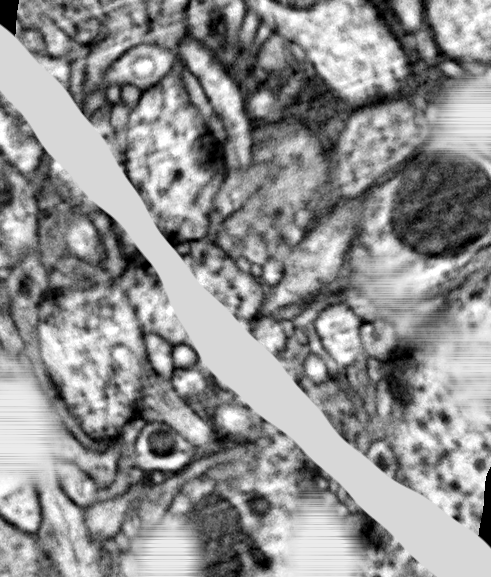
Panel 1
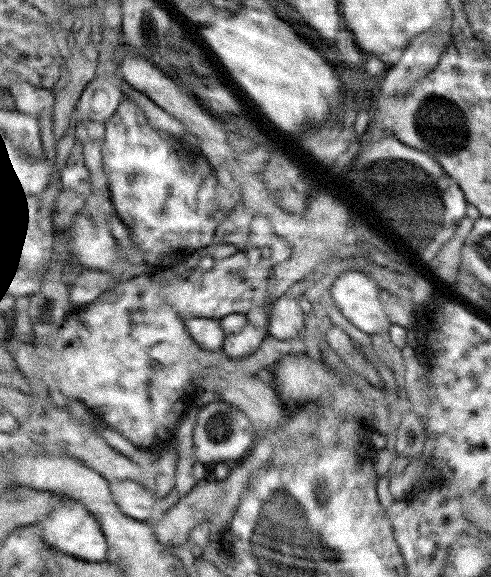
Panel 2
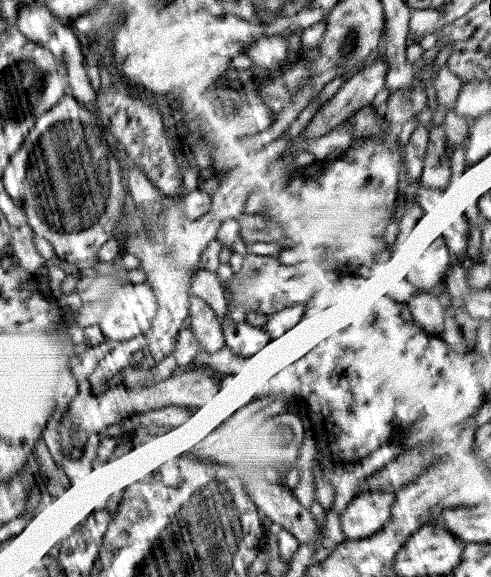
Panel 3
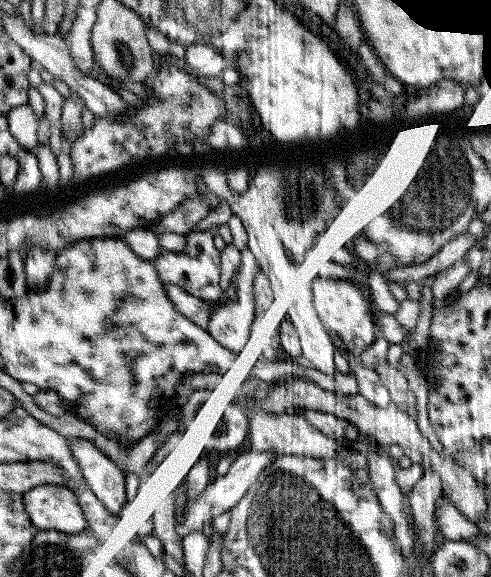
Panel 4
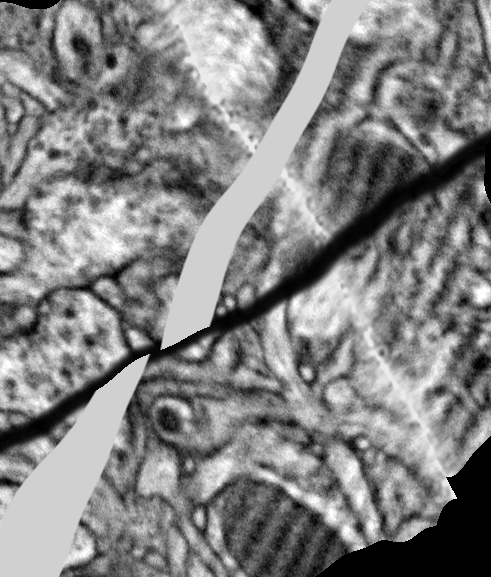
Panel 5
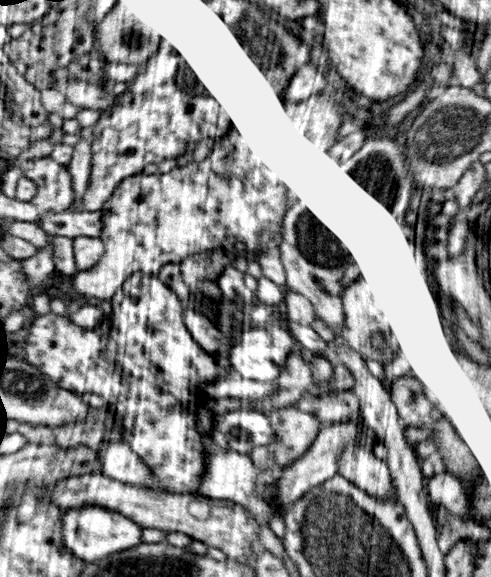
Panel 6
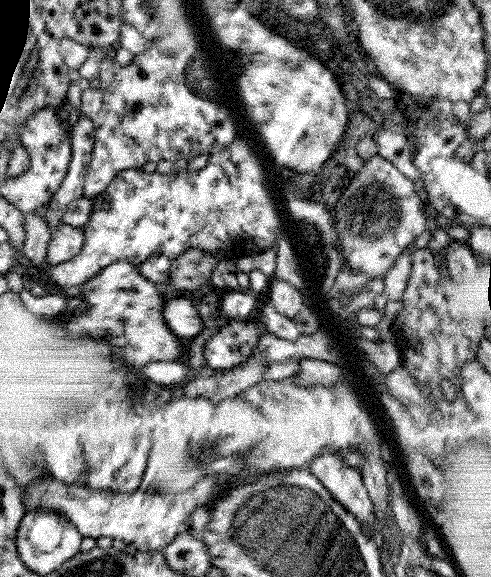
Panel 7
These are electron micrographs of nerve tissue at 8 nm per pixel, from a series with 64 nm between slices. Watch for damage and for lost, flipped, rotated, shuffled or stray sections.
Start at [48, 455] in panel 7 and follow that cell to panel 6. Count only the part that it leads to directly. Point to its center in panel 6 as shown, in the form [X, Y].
[119, 462]

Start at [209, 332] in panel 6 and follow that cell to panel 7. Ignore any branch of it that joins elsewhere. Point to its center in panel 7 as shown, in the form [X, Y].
[179, 313]

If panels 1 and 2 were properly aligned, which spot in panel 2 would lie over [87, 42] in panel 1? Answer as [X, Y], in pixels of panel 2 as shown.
[52, 89]

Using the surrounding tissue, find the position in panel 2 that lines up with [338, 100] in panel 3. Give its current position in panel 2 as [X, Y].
[156, 77]

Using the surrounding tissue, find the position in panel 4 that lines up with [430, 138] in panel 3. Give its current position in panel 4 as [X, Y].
[39, 169]

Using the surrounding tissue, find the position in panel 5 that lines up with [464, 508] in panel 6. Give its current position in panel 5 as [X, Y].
[407, 488]

